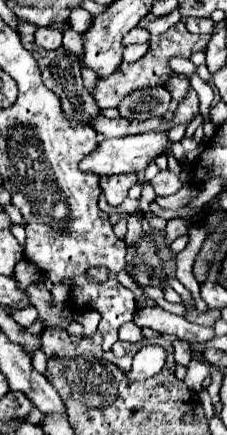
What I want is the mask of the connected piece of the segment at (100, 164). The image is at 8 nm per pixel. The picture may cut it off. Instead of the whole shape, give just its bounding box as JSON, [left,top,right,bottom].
[81,133,171,177]

